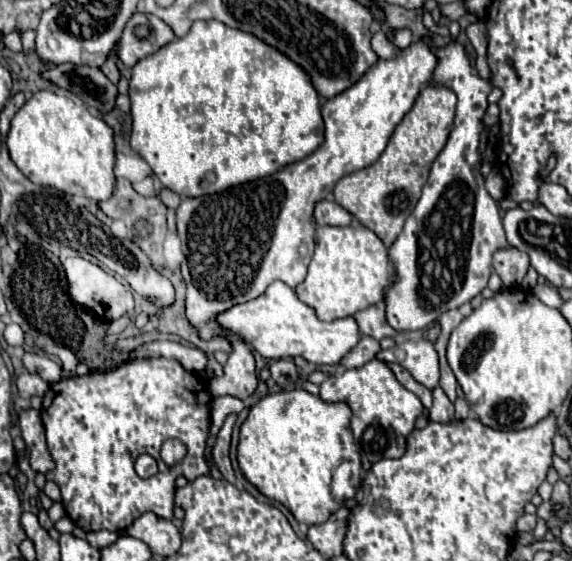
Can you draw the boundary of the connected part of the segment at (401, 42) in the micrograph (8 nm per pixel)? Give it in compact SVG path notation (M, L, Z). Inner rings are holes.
M408 28L398 29L394 33L394 41L393 43L396 44L396 48L406 48L410 42L413 41L413 35L411 30Z

